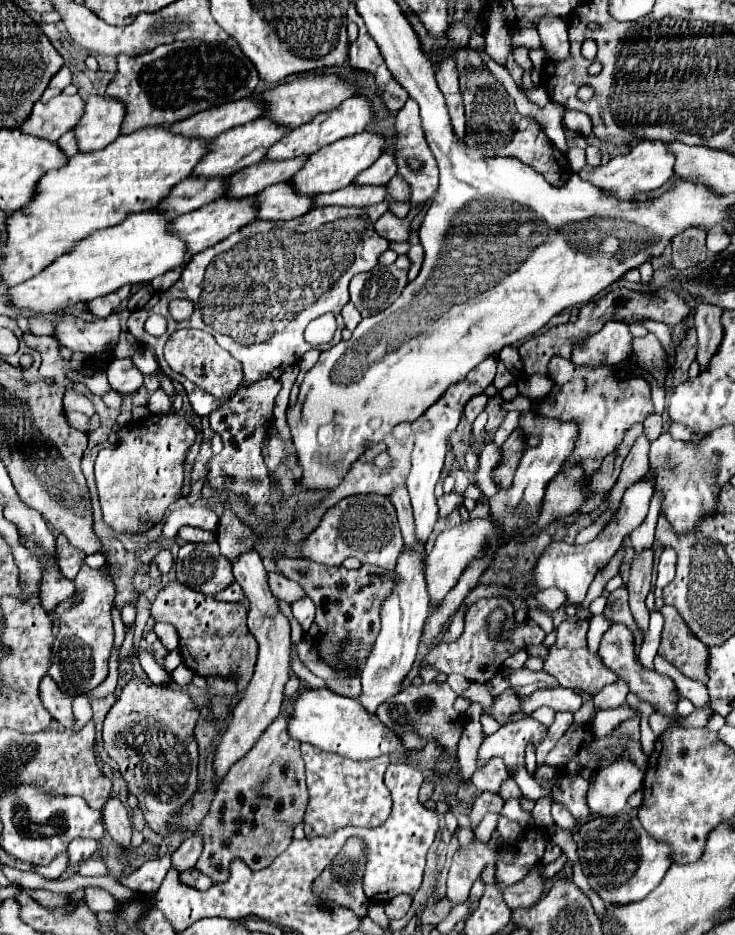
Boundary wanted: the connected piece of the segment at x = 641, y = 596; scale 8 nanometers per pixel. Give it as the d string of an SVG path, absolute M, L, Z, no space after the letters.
M649 548L635 556L631 566L631 576L627 582L631 614L643 636L647 634L647 628L649 628L649 610L645 606L645 598L651 588L651 566L653 566L653 550Z

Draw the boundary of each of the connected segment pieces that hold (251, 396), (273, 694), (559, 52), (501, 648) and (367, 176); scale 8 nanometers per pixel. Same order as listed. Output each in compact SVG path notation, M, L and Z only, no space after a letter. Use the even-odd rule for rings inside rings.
M183 328L169 336L165 344L165 360L173 372L183 374L201 390L221 400L221 406L209 414L211 428L219 432L225 442L225 448L219 454L213 454L207 462L205 476L211 488L211 498L217 498L221 502L225 502L229 496L245 498L247 508L253 512L255 520L265 522L273 528L277 520L269 502L271 484L269 470L263 460L263 444L273 422L273 406L281 390L281 380L269 376L259 382L253 382L251 386L245 386L241 362L237 358L231 358L231 354L223 350L209 332L195 328Z
M253 548L249 552L239 554L235 558L235 562L231 562L231 564L233 564L235 582L241 584L241 588L247 594L247 600L251 604L249 606L249 630L257 638L259 656L257 656L257 664L255 664L255 674L253 674L245 694L237 702L237 706L233 710L233 716L231 716L231 724L225 730L221 744L217 746L217 752L215 752L217 780L227 774L227 770L231 768L231 764L235 760L239 760L239 758L243 758L247 754L247 750L259 740L263 730L275 720L275 716L281 710L283 688L285 688L285 684L289 680L291 630L289 630L287 618L277 608L277 598L267 590L267 570L261 564L261 556Z
M543 18L543 22L539 22L539 26L537 26L537 32L541 36L543 50L547 52L547 56L551 60L559 62L559 60L567 60L571 56L567 26L561 18Z
M493 597L490 599L481 599L473 604L465 614L465 632L463 636L453 642L453 644L445 644L439 642L435 646L435 650L431 648L429 654L423 658L423 664L433 664L439 672L443 674L461 674L467 680L477 680L477 682L487 682L489 678L493 678L497 672L501 672L501 666L505 662L505 658L509 658L513 652L517 652L523 646L529 644L541 644L545 638L545 632L541 630L541 626L537 622L533 622L531 618L527 618L522 623L514 623L515 608L506 598ZM496 608L502 608L507 613L506 627L502 632L502 640L491 640L489 632L487 632L487 617Z
M387 152L387 154L383 154L383 158L379 158L379 162L375 162L375 166L369 166L367 170L363 170L363 174L359 174L359 178L355 178L355 182L385 186L395 174L397 174L395 154Z

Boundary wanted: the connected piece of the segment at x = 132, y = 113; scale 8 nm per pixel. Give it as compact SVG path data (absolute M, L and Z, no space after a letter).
M233 38L223 44L209 44L207 50L201 48L205 46L173 42L139 58L125 54L115 58L117 72L109 82L105 96L119 98L127 106L127 118L123 120L121 130L123 134L153 124L175 124L211 106L253 94L259 74L255 64L241 52Z

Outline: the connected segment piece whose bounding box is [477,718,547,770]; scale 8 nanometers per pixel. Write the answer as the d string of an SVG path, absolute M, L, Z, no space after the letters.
M521 718L501 726L495 734L483 738L477 752L477 766L485 766L491 758L501 758L507 768L525 768L527 744L539 746L547 738L547 726L533 718Z

